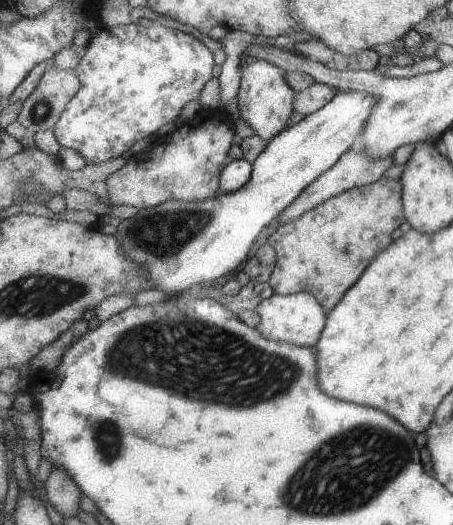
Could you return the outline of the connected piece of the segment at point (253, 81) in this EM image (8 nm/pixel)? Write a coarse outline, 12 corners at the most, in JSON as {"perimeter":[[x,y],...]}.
{"perimeter":[[246,58],[240,118],[270,142],[288,129],[297,93],[287,72]]}

